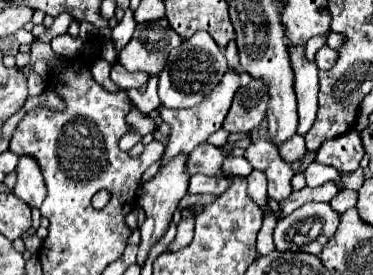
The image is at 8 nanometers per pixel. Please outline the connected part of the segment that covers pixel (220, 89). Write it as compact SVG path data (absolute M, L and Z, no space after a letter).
M227 70L223 80L215 86L215 92L211 92L211 96L207 96L207 100L203 100L203 104L195 106L195 108L187 108L187 110L169 110L163 104L157 108L159 116L163 118L163 122L167 122L171 126L171 134L169 134L169 144L165 148L165 154L161 158L161 166L169 164L175 156L179 154L191 154L193 148L197 148L201 142L205 142L213 132L217 132L229 112L233 94L239 88L239 74L233 70Z

